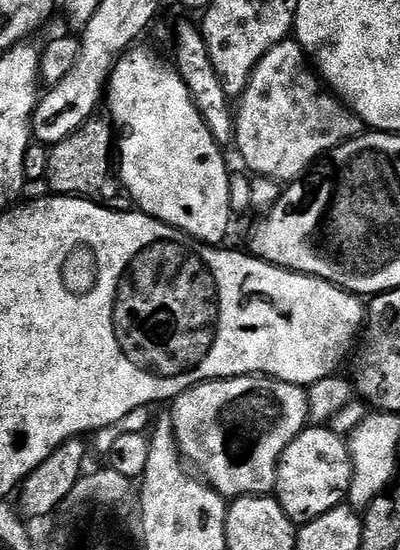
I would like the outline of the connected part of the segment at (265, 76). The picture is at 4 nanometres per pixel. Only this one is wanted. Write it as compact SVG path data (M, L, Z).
M294 39L279 41L266 51L248 76L248 85L238 98L240 110L236 113L236 149L244 160L243 168L249 174L269 177L279 183L291 183L303 178L325 155L344 141L359 137L362 122L343 101L337 99L322 84L314 72L308 54Z

